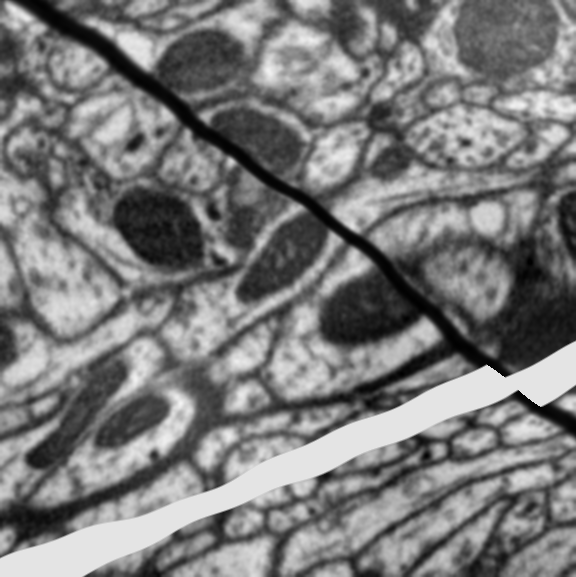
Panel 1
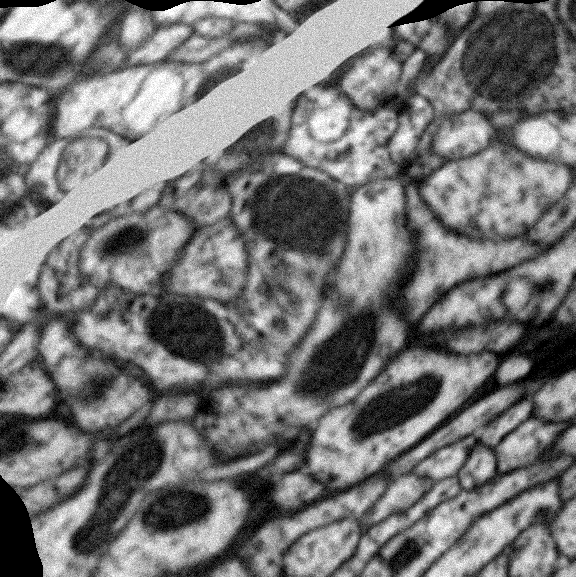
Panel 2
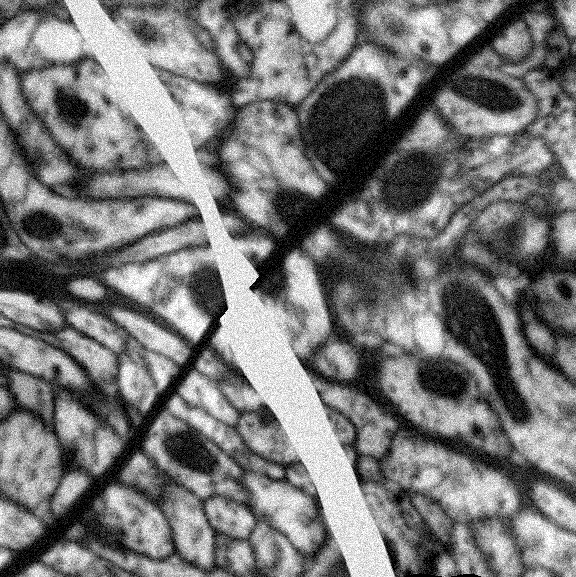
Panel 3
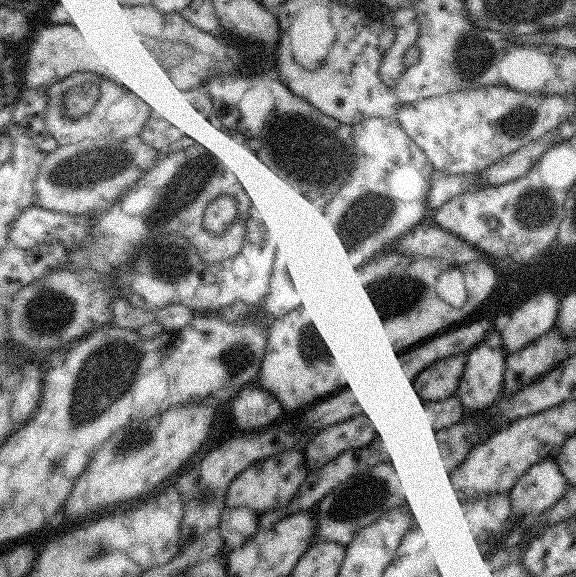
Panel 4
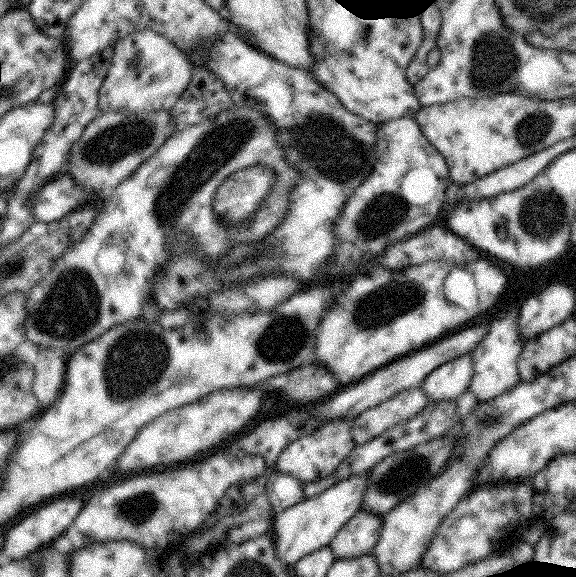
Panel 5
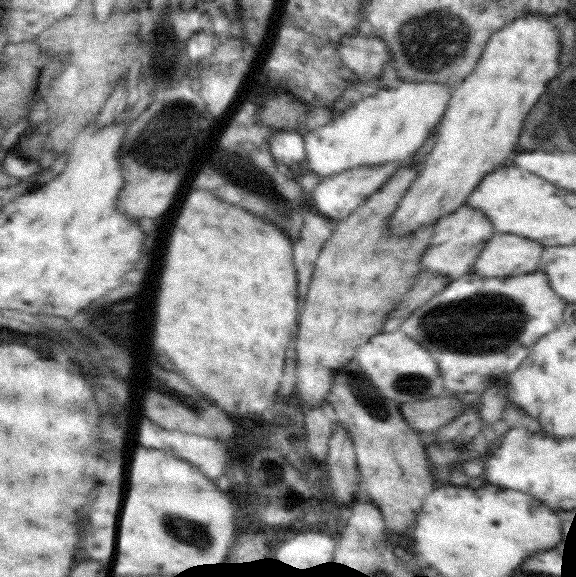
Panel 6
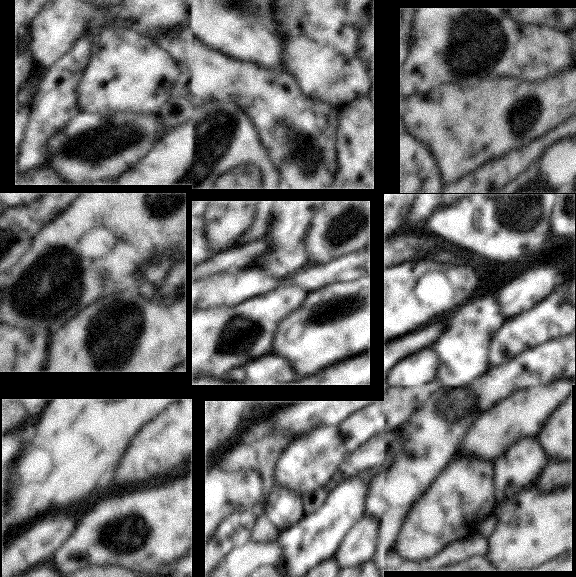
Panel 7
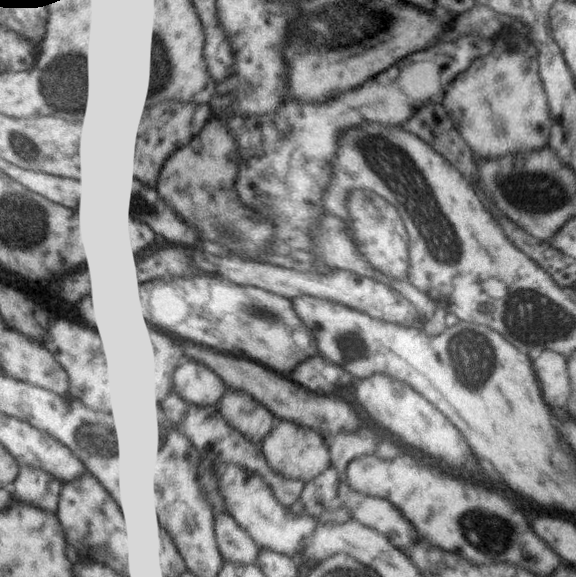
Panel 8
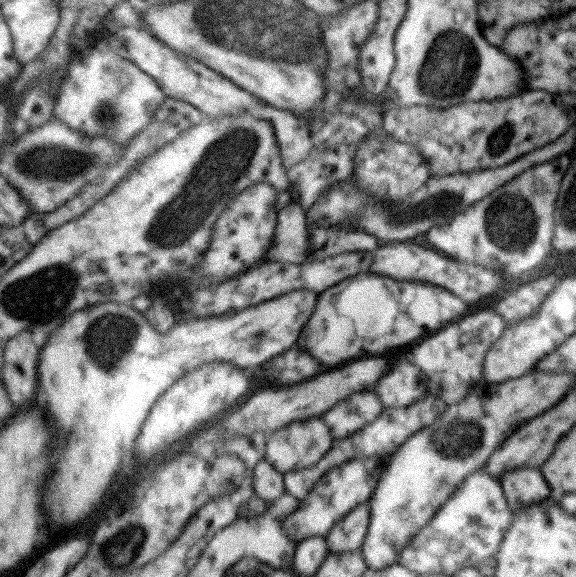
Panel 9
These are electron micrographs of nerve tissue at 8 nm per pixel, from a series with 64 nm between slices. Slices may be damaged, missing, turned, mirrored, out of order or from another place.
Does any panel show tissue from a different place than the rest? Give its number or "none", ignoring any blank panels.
6

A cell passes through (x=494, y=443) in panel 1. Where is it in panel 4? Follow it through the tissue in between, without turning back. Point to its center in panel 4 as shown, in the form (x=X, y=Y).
(x=483, y=381)

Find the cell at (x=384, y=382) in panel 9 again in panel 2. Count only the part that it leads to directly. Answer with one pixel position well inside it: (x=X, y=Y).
(x=447, y=463)

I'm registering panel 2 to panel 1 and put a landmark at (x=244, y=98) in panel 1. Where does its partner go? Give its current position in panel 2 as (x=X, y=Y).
(x=285, y=165)

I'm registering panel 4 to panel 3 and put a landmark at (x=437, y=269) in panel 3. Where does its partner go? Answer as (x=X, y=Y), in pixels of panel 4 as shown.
(x=140, y=336)

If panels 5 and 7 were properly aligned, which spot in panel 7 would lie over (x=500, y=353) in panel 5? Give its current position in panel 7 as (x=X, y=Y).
(x=472, y=345)

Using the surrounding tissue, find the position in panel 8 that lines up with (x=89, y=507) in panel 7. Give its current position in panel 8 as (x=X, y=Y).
(x=519, y=510)

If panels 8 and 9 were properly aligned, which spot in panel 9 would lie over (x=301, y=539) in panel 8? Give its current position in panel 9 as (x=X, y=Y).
(x=284, y=533)

